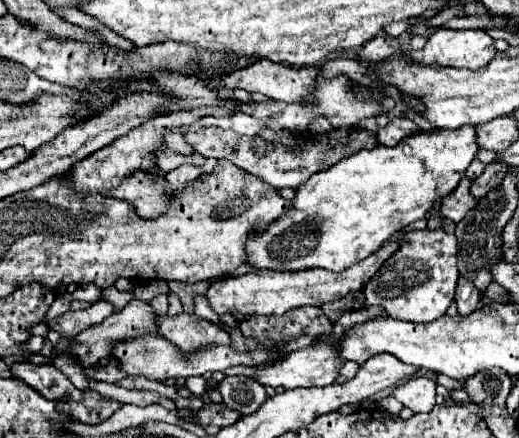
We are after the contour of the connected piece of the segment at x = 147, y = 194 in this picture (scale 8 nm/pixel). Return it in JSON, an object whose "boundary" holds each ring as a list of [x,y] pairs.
{"boundary":[[[134,171],[130,179],[124,179],[124,183],[114,187],[114,191],[108,191],[108,195],[132,203],[138,217],[154,219],[164,213],[170,203],[170,195],[162,193],[162,187],[168,187],[164,179],[154,181],[152,175],[144,171]]]}

